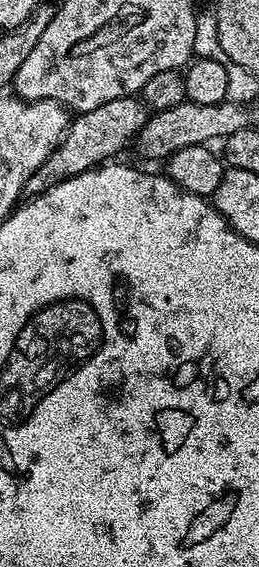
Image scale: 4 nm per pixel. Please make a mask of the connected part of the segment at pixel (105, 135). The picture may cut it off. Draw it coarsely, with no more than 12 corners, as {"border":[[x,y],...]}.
{"border":[[134,96],[71,117],[27,199],[117,159],[144,128]]}

